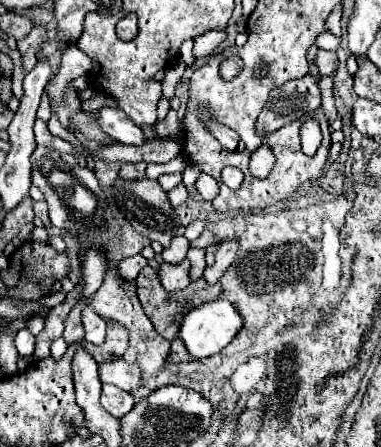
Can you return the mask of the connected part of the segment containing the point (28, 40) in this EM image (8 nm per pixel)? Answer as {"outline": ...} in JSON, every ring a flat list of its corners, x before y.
{"outline":[[32,28,32,32,24,40,18,42,24,72,30,72,36,66,36,62,38,62,36,50,44,44,44,40,46,40,46,32,42,28]]}

